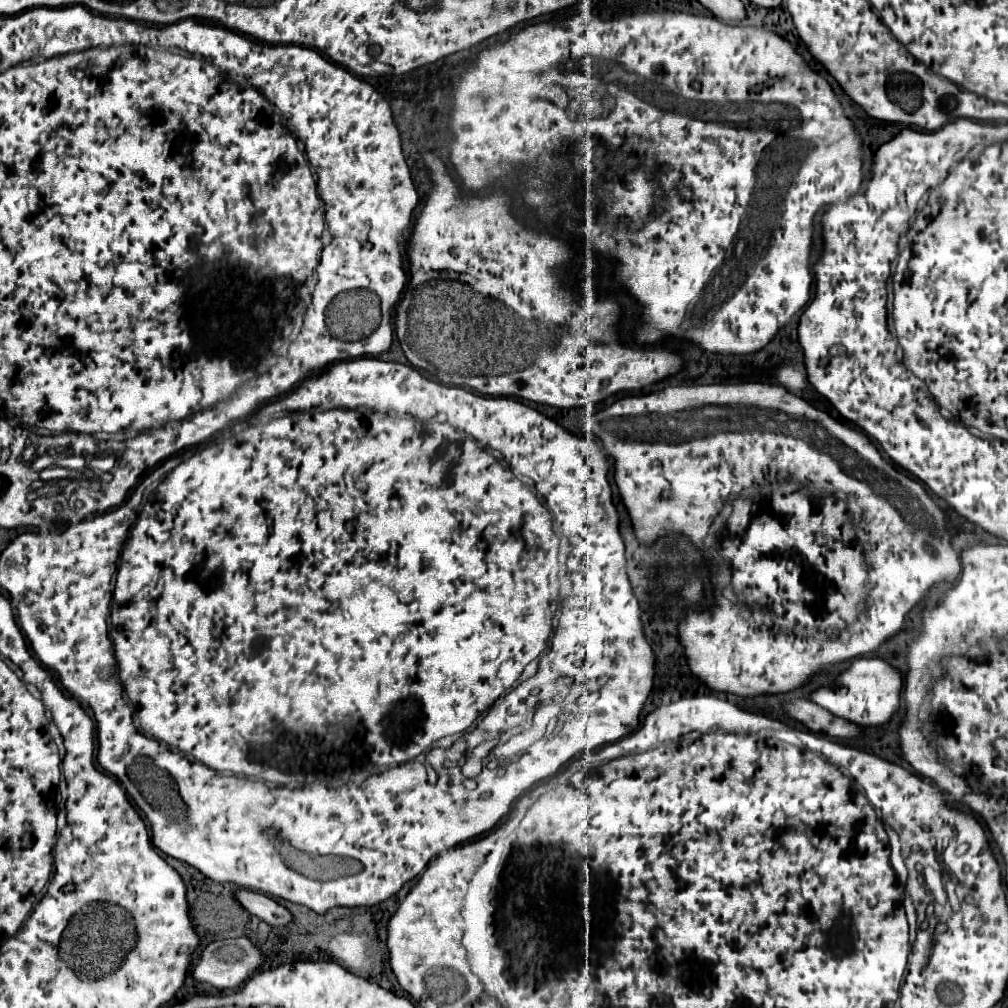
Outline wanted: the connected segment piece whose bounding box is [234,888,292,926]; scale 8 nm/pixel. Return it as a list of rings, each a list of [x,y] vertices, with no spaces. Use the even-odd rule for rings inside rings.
[[[236,888],[234,894],[236,894],[236,900],[250,914],[258,916],[260,920],[268,922],[270,926],[286,926],[292,920],[290,912],[284,906],[280,906],[276,900],[266,896],[266,894],[252,892],[252,890],[246,890],[246,888]]]

